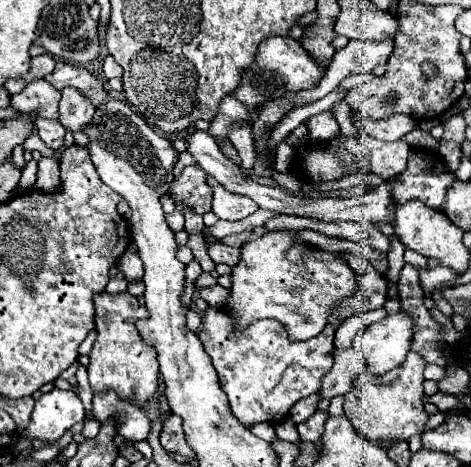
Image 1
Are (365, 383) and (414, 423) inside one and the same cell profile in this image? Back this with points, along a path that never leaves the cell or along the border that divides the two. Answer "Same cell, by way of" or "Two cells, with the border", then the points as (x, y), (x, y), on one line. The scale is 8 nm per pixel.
Same cell, by way of (391, 412)

